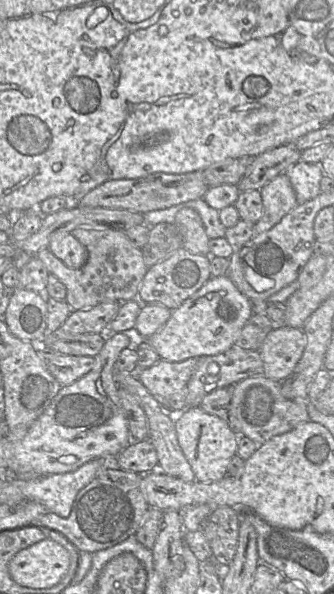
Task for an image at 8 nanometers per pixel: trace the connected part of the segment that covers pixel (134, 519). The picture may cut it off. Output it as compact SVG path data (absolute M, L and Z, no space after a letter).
M115 459L106 460L106 468L78 492L68 517L47 512L29 526L46 527L60 532L80 552L91 554L113 547L135 535L150 508L141 490L143 474L120 469Z

